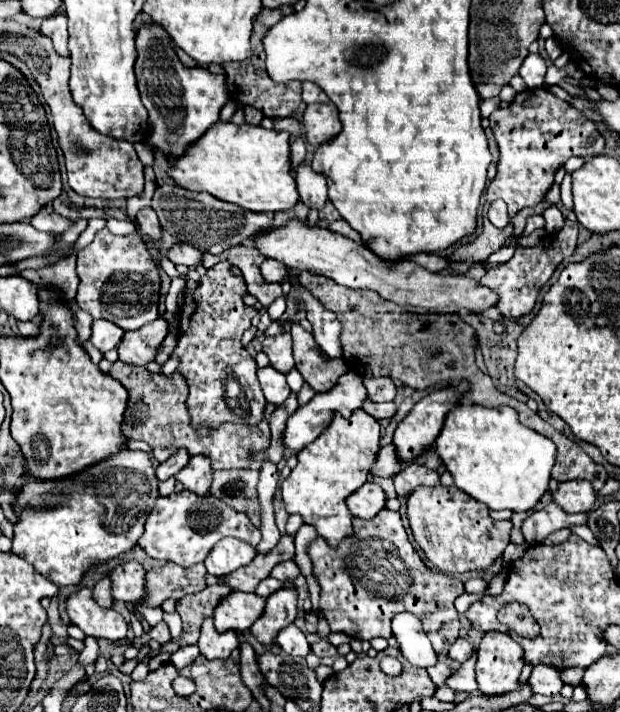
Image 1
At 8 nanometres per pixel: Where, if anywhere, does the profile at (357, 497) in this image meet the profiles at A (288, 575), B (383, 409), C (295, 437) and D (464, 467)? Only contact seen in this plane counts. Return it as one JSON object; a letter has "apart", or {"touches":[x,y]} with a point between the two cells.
{"A":"apart","B":"apart","C":"apart","D":"apart"}

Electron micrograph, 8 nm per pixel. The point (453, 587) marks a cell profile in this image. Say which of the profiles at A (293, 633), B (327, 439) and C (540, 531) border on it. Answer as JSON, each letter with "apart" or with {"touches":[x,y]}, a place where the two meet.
{"A":"apart","B":{"touches":[337,543]},"C":"apart"}

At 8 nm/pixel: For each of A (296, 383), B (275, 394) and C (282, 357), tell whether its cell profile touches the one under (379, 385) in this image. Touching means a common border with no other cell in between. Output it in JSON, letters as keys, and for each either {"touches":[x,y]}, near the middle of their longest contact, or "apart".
{"A":"apart","B":"apart","C":"apart"}

